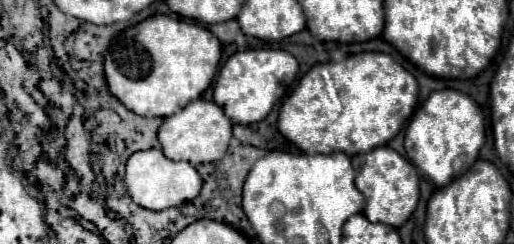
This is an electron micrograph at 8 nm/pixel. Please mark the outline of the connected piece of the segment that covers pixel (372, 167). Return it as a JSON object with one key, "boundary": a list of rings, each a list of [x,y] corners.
{"boundary":[[[380,146],[380,148],[374,148],[372,152],[352,156],[352,166],[358,172],[356,188],[366,198],[364,216],[372,222],[388,224],[394,228],[402,226],[416,210],[418,198],[420,198],[420,186],[418,186],[420,178],[414,164],[404,156],[400,156],[396,150],[392,150],[390,146]]]}

